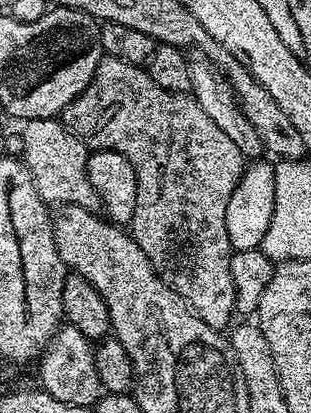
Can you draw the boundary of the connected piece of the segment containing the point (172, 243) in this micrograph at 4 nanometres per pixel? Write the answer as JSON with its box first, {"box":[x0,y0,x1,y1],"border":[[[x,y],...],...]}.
{"box":[61,56,245,332],"border":[[[110,56],[103,57],[93,80],[81,92],[81,96],[77,96],[73,100],[73,104],[69,104],[63,109],[61,121],[72,134],[76,134],[80,140],[86,142],[91,150],[116,150],[129,160],[129,164],[135,166],[137,208],[133,208],[133,216],[129,223],[131,237],[135,239],[135,243],[139,245],[141,252],[145,252],[149,264],[159,273],[159,277],[186,300],[188,306],[195,311],[198,318],[205,320],[205,324],[209,324],[209,328],[220,332],[226,331],[232,325],[231,314],[234,315],[236,309],[233,276],[229,273],[229,260],[233,251],[229,244],[229,232],[225,232],[225,207],[229,204],[229,196],[233,196],[233,188],[237,188],[245,169],[245,159],[243,153],[237,148],[237,144],[233,144],[233,140],[229,140],[229,136],[225,136],[225,132],[221,132],[221,128],[217,128],[217,124],[213,124],[213,120],[209,120],[209,116],[201,110],[197,100],[190,93],[175,94],[171,90],[161,88],[161,84],[153,81],[151,75],[142,65]]]}

